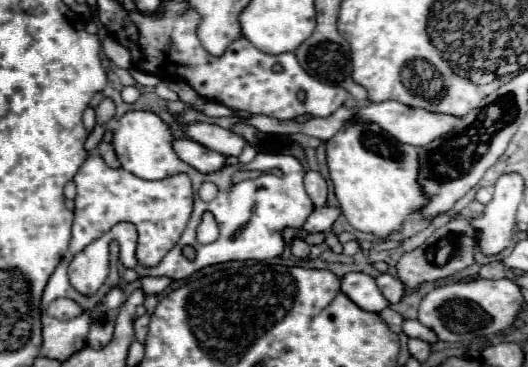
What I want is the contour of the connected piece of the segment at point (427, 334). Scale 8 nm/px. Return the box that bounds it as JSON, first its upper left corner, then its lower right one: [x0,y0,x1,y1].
[403,320,439,342]

